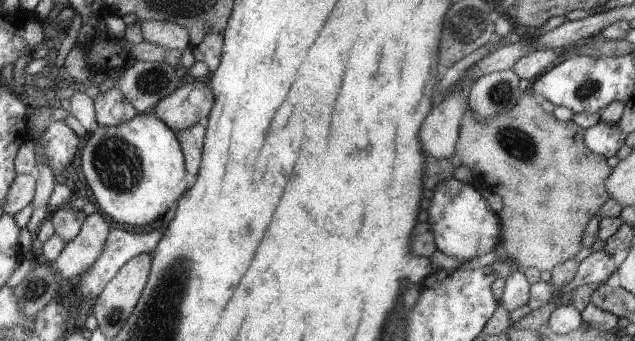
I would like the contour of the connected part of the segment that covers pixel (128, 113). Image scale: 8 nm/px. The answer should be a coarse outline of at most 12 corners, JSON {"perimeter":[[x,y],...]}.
{"perimeter":[[118,87],[95,102],[99,126],[115,127],[140,114]]}

